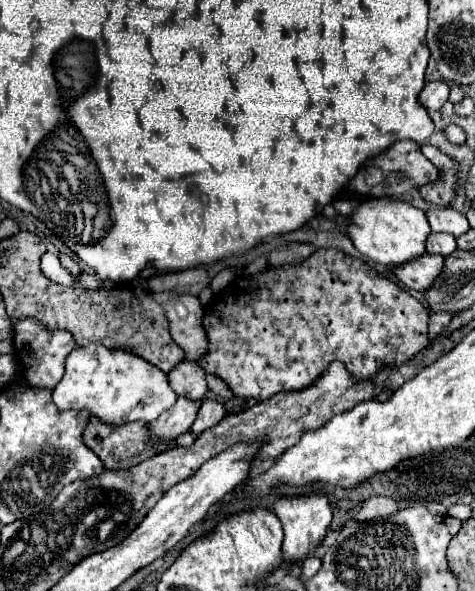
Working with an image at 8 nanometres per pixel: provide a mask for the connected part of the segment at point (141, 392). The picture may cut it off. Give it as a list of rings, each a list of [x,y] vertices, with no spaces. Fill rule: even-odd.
[[[100,343],[76,347],[66,357],[66,371],[52,391],[60,411],[90,411],[108,425],[124,425],[132,421],[152,421],[166,413],[178,399],[168,383],[168,375],[128,351],[110,351]]]

